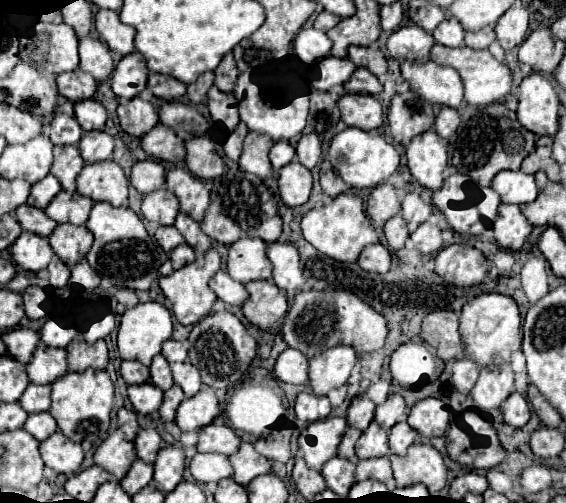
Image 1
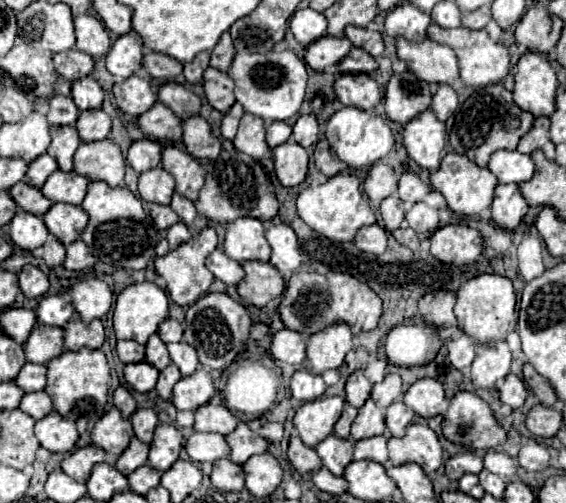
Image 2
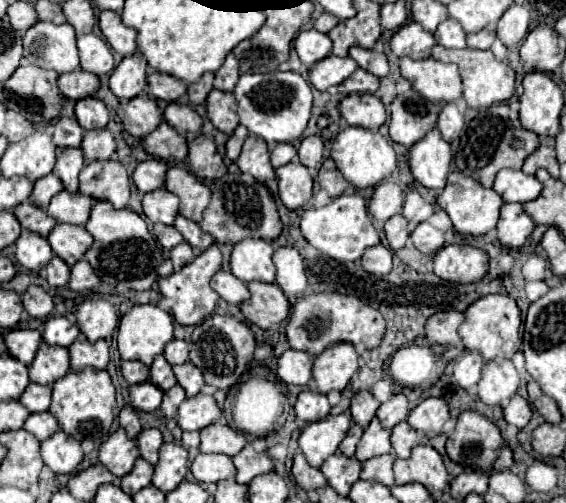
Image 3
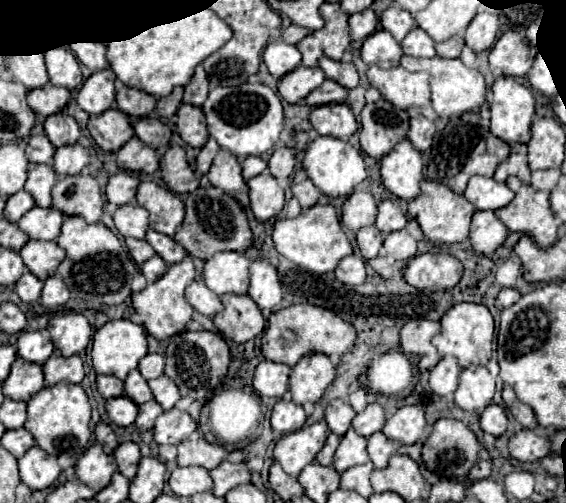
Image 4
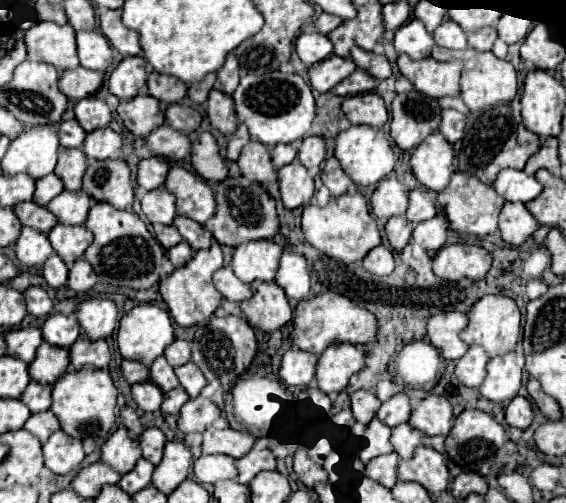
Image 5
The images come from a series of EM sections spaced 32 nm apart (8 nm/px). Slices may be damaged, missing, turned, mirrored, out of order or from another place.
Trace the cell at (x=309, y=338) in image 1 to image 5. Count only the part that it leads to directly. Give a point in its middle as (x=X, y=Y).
(x=323, y=320)

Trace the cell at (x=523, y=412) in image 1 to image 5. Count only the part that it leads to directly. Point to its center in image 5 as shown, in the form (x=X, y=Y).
(x=520, y=414)

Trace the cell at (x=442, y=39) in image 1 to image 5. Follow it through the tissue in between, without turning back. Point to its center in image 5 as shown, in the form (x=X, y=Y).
(x=450, y=36)

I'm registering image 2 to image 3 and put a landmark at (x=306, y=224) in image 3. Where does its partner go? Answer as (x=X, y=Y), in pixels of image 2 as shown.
(x=302, y=204)

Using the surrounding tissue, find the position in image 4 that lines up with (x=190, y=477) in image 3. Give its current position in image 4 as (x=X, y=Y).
(x=167, y=491)

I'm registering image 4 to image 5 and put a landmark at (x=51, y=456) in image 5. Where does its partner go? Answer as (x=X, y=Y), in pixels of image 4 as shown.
(x=27, y=472)

